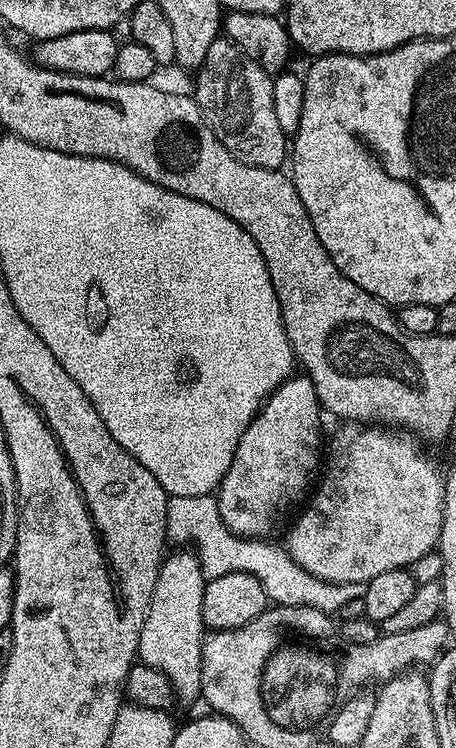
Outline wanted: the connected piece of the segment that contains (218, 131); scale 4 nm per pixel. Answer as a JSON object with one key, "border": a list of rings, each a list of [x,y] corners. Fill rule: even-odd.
{"border":[[[217,38],[198,76],[194,91],[196,105],[208,129],[220,139],[222,146],[244,164],[279,169],[283,160],[285,163],[290,144],[282,126],[278,126],[270,73],[262,70],[259,62],[250,59],[233,40]]]}

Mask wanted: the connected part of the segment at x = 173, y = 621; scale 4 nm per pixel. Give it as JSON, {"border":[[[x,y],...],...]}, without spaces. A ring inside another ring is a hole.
{"border":[[[176,550],[161,563],[160,577],[154,586],[148,613],[144,615],[144,625],[140,640],[136,643],[139,663],[150,666],[162,674],[172,684],[177,701],[197,700],[204,687],[204,663],[202,644],[206,635],[204,623],[204,575],[200,573],[200,563],[195,551]]]}

